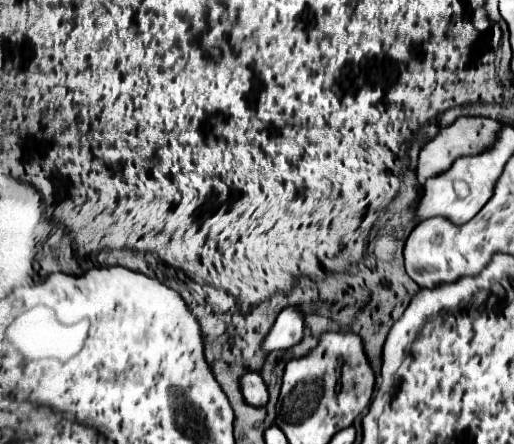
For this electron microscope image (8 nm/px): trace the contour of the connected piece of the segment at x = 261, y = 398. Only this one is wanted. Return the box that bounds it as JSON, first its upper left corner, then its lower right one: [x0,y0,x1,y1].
[241,372,269,406]

